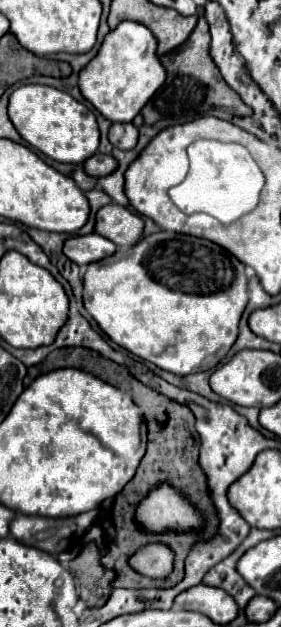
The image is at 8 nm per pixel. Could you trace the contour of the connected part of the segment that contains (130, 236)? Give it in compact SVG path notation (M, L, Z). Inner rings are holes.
M112 202L98 210L96 232L118 246L132 246L142 238L144 220L136 212Z

